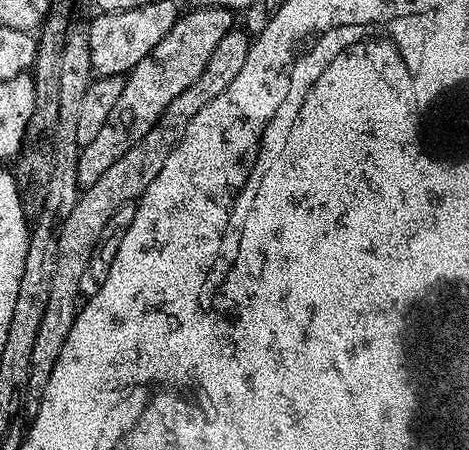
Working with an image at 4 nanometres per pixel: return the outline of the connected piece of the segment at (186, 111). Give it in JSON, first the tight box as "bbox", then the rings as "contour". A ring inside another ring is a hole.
{"bbox":[27,27,250,407],"contour":[[[237,27],[227,35],[223,35],[219,47],[215,47],[211,59],[207,59],[207,67],[203,67],[203,75],[199,75],[199,79],[195,79],[195,83],[191,87],[187,87],[187,91],[175,95],[175,99],[171,99],[171,103],[167,103],[167,111],[163,111],[163,115],[159,115],[155,127],[151,127],[151,131],[147,131],[147,135],[143,135],[143,139],[139,143],[135,143],[135,147],[131,147],[131,151],[127,151],[127,155],[122,155],[113,166],[107,167],[104,175],[95,183],[91,183],[91,187],[80,190],[71,215],[67,215],[67,219],[62,221],[61,228],[57,230],[59,255],[55,259],[55,275],[51,278],[51,295],[47,299],[43,319],[39,322],[39,336],[35,339],[35,348],[31,350],[31,375],[27,390],[27,401],[30,406],[35,407],[41,401],[43,391],[47,387],[47,379],[51,379],[51,371],[55,371],[59,351],[63,351],[63,343],[67,343],[67,334],[70,333],[71,327],[75,323],[79,308],[79,298],[81,297],[79,278],[83,276],[83,270],[87,268],[87,262],[91,260],[91,255],[99,243],[99,235],[103,235],[103,227],[107,227],[107,223],[111,223],[111,215],[115,215],[115,211],[119,211],[119,207],[123,207],[123,203],[137,201],[147,191],[147,187],[151,187],[155,175],[159,175],[163,163],[167,163],[167,155],[171,155],[171,151],[175,151],[175,147],[183,139],[191,119],[195,119],[195,115],[199,115],[199,111],[203,111],[203,107],[207,107],[207,103],[211,103],[211,99],[223,95],[223,91],[227,91],[227,87],[231,87],[235,75],[239,75],[243,63],[247,63],[250,44],[250,34]]]}

